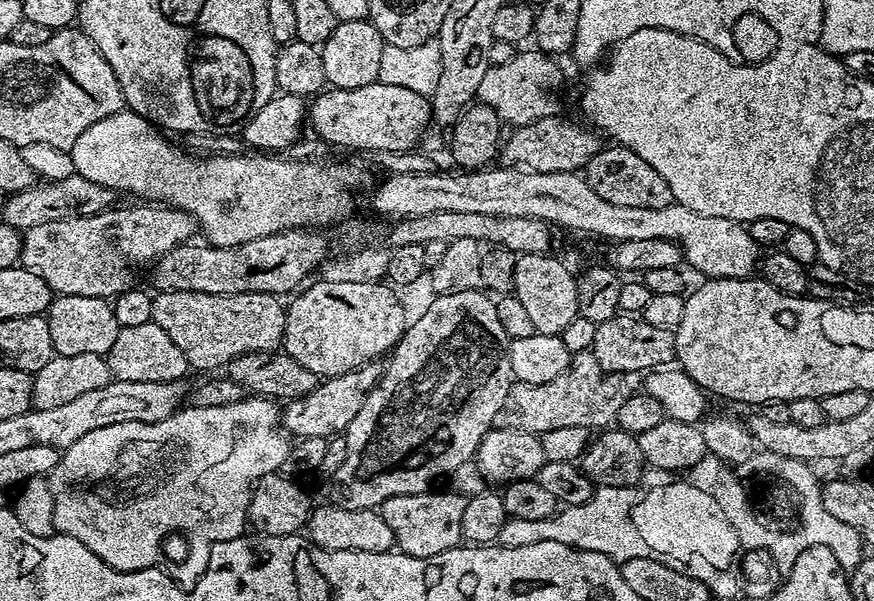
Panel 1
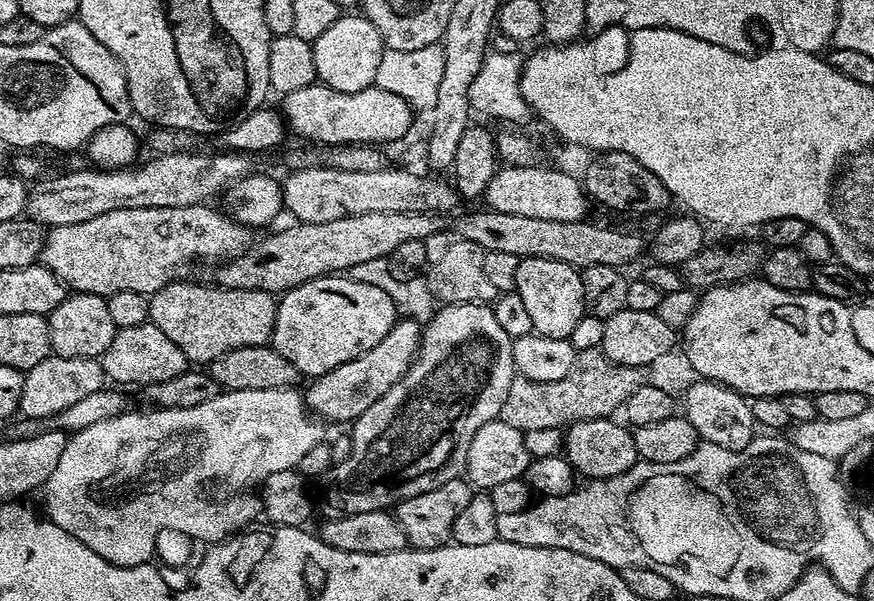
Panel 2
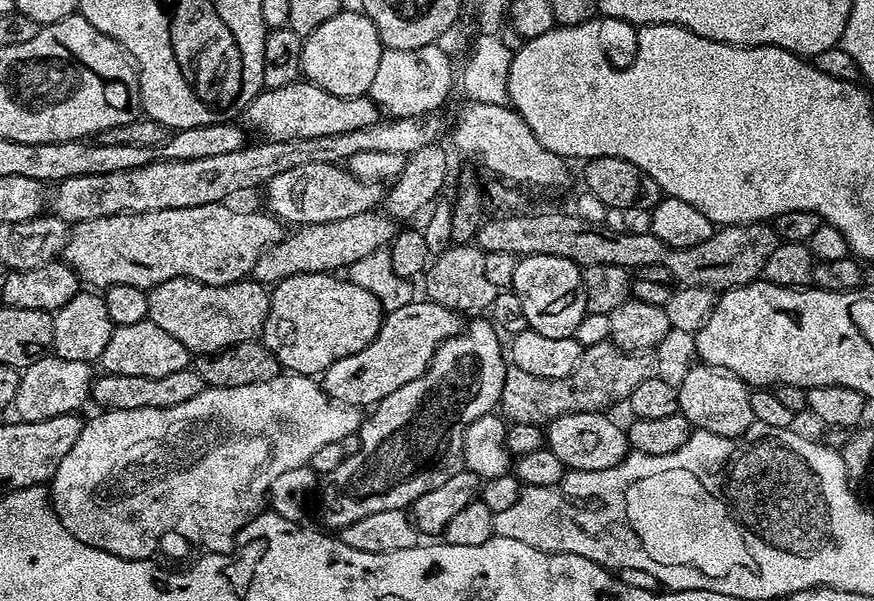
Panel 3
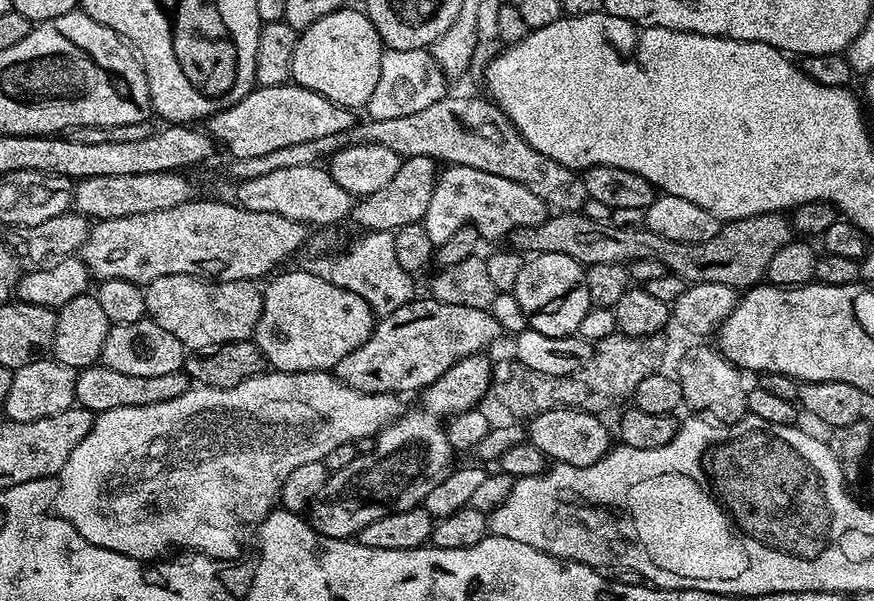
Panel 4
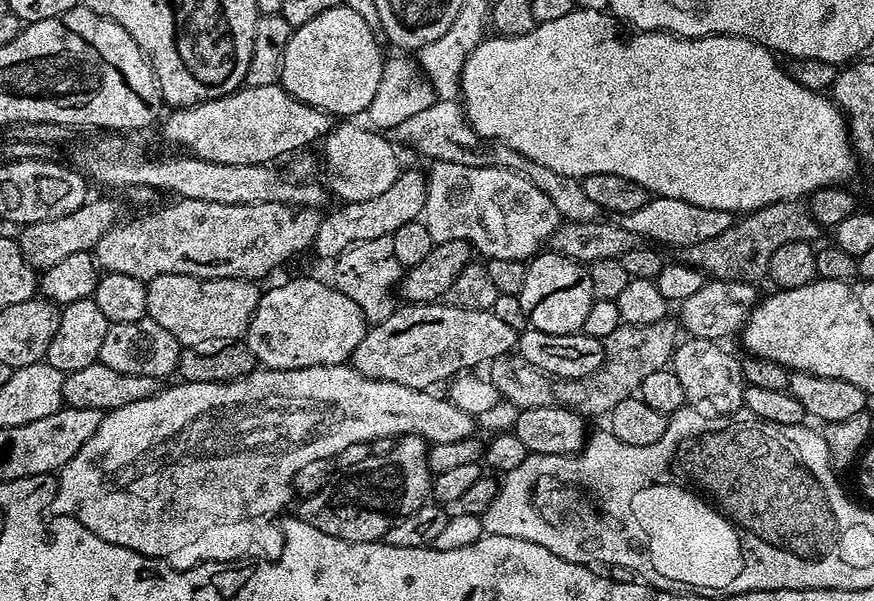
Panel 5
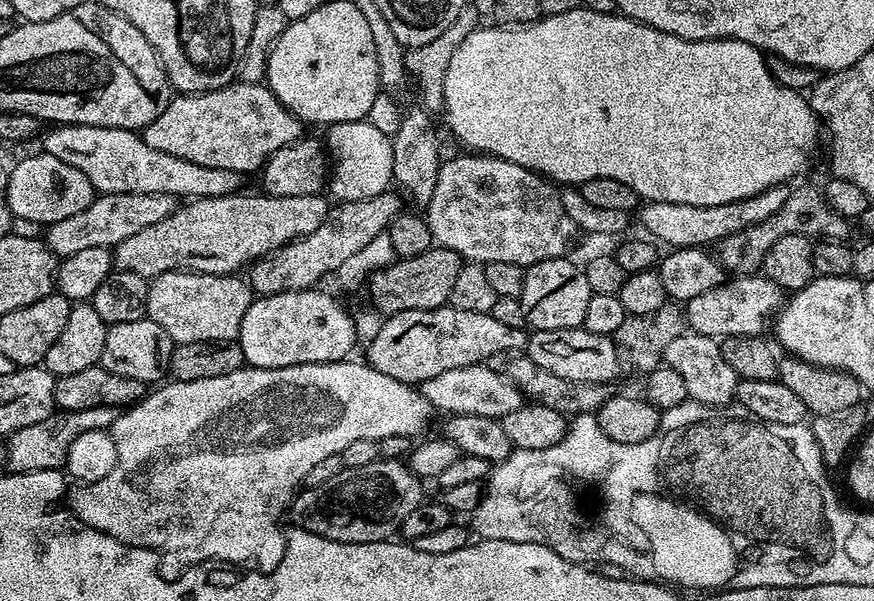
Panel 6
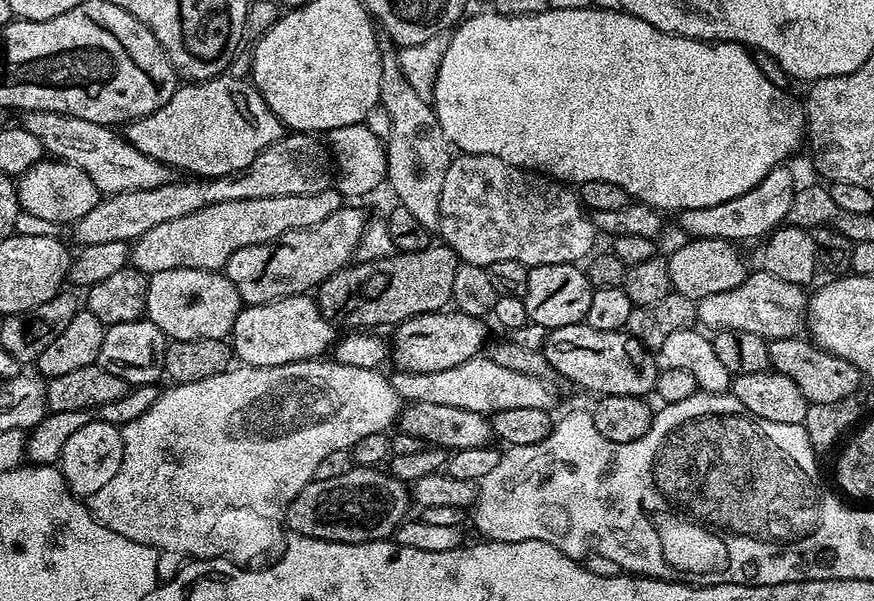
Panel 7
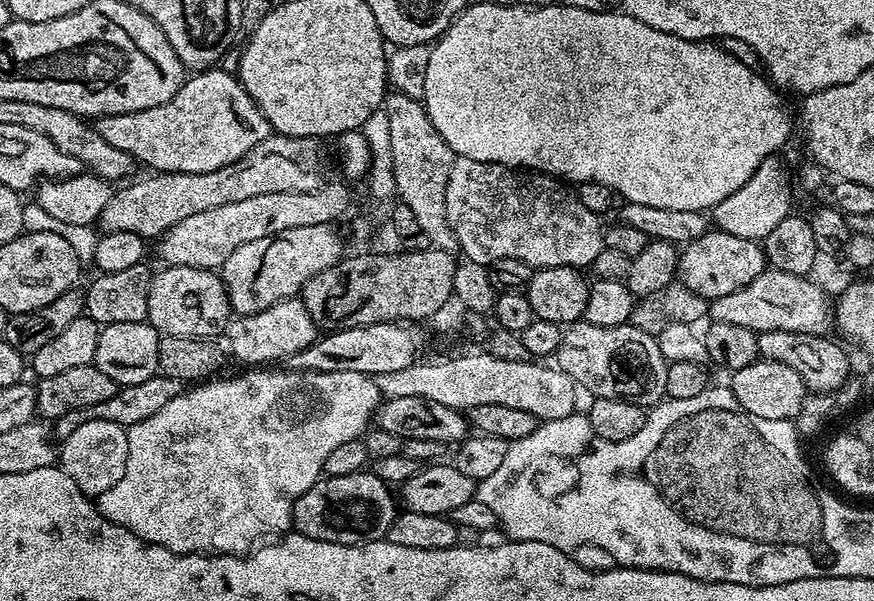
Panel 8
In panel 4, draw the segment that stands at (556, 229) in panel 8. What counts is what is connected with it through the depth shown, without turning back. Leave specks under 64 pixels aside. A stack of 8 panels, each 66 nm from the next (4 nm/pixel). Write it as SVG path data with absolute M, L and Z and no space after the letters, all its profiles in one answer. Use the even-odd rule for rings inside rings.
M454 164L445 167L437 175L434 194L430 197L430 206L426 206L422 221L433 246L444 244L446 238L452 237L462 226L472 224L480 212L480 200L484 199L492 200L492 232L496 236L503 232L511 234L517 228L533 228L550 215L548 205L538 198L538 194L526 190L526 186L510 182L510 178L498 178L498 174L486 174L482 170Z

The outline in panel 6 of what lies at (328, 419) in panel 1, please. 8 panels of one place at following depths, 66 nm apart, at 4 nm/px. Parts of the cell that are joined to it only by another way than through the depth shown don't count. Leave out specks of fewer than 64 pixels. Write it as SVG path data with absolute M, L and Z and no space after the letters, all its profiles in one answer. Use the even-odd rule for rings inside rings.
M451 306L431 308L430 310L402 310L398 314L387 317L384 325L372 336L368 344L366 362L374 370L382 370L382 374L390 374L390 378L398 378L398 382L419 386L438 374L446 374L446 370L458 370L462 366L483 364L499 352L518 352L527 349L529 333L524 328L506 326L498 322L491 312L475 312L474 310L458 310Z

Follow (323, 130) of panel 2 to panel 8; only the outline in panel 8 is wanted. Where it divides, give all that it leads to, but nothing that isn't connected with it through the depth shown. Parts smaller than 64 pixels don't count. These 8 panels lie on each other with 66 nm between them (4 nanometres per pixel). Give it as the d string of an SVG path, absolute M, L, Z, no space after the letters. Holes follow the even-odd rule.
M220 66L189 75L174 98L170 98L170 102L162 102L162 106L150 106L150 110L138 110L134 114L102 116L95 121L94 127L98 134L102 134L102 138L106 138L106 142L110 142L110 146L130 154L143 167L145 164L152 168L148 170L182 174L210 174L210 170L222 170L222 166L230 166L230 162L241 160L270 134L268 120L262 110L258 110L254 98L246 94L233 73L225 72Z

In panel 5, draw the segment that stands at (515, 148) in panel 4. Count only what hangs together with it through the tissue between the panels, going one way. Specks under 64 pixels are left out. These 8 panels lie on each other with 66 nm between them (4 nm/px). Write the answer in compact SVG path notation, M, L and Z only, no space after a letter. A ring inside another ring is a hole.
M436 99L430 106L426 106L426 110L406 118L406 122L398 122L398 126L390 130L390 136L397 145L405 144L406 147L429 156L429 161L432 162L445 160L458 162L462 166L491 166L509 168L511 172L522 172L530 182L534 182L534 186L538 186L538 190L542 190L542 194L546 194L546 198L550 198L550 202L554 202L554 206L558 206L561 221L590 222L601 215L600 208L594 206L594 201L586 195L586 190L582 190L577 177L558 174L558 170L550 170L550 166L542 166L538 162L528 160L510 146L480 136L472 129L467 116L464 115L463 107L456 100Z

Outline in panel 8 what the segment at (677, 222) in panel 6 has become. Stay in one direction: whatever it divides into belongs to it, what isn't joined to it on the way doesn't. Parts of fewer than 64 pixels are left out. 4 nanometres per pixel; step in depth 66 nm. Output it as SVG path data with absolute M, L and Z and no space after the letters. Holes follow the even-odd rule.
M779 155L767 156L758 166L758 170L754 170L746 186L734 190L730 198L722 198L722 202L718 202L715 208L711 209L711 223L719 231L734 234L738 238L750 238L763 242L766 234L770 234L770 230L774 230L774 226L778 226L782 218L790 215L793 211L792 180L794 184L794 176L788 173L787 166L780 159Z

